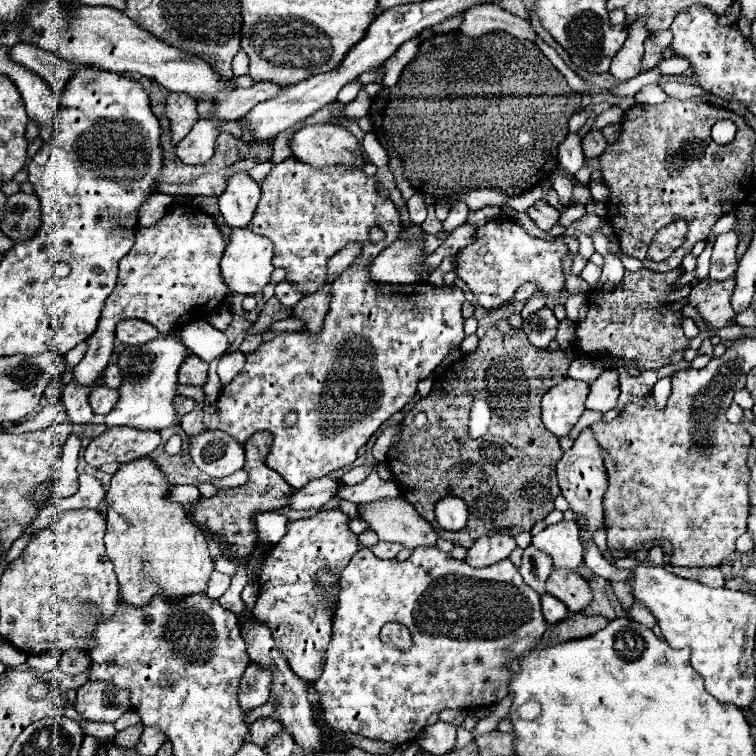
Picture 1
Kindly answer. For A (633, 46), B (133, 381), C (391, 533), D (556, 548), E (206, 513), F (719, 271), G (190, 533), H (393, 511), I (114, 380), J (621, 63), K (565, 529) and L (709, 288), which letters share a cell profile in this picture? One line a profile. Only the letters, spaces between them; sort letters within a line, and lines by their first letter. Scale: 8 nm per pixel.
A J
B
C H
D K
E
F
G
I
L

